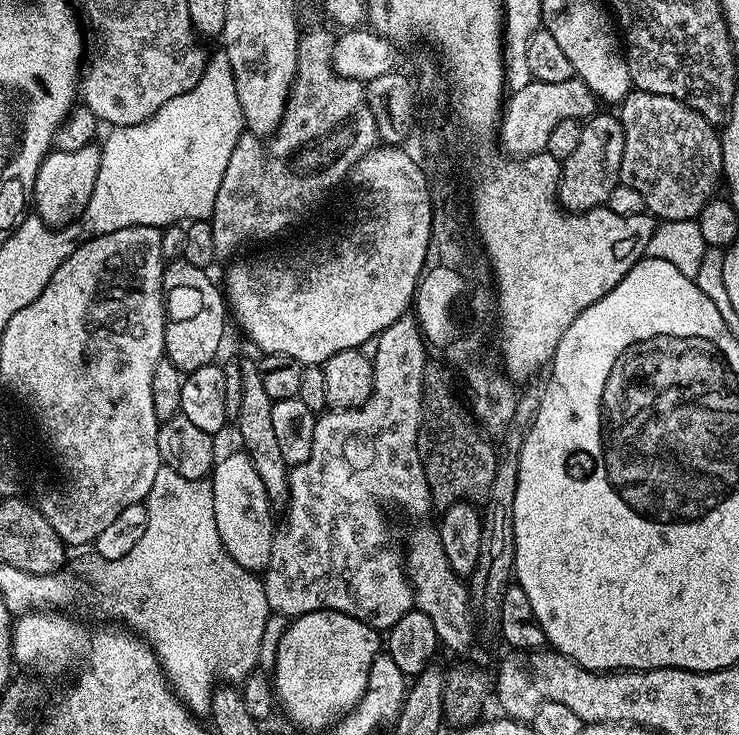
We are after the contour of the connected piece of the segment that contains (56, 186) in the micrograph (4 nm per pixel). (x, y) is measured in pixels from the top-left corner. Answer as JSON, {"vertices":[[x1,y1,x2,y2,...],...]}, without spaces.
{"vertices":[[91,142,78,150,53,150,42,162,30,200,34,205,35,215,40,216,51,228,75,224,86,210,94,182,98,182,101,149,95,146]]}

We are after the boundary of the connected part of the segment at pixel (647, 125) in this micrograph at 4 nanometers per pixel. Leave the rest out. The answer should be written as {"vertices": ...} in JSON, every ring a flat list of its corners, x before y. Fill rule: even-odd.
{"vertices":[[636,89,620,102,618,115,626,138,619,181,642,194,645,209,657,219,695,219,723,181,721,140,715,125,678,99]]}

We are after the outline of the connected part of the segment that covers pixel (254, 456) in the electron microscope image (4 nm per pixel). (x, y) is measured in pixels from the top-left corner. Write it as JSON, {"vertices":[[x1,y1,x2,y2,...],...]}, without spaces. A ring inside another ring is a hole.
{"vertices":[[255,363,240,364,242,374,242,406,238,409,238,418,234,421,235,427,240,427,240,440,243,451,254,462,254,470,258,470,258,478,266,486,266,494,272,499,273,505,280,506,288,498,288,474,290,466,286,458,282,458,282,450,278,446,274,434,274,421,272,418,273,401,270,394,262,386,262,374]]}

